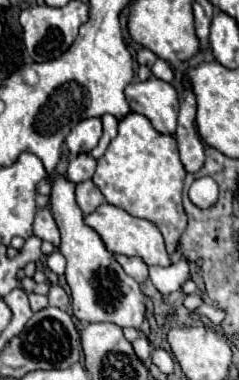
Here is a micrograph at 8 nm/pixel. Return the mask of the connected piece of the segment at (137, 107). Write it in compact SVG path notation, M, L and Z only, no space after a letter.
M149 78L147 82L131 82L125 88L125 96L129 100L131 112L149 118L159 134L175 136L179 96L171 84L157 78Z

